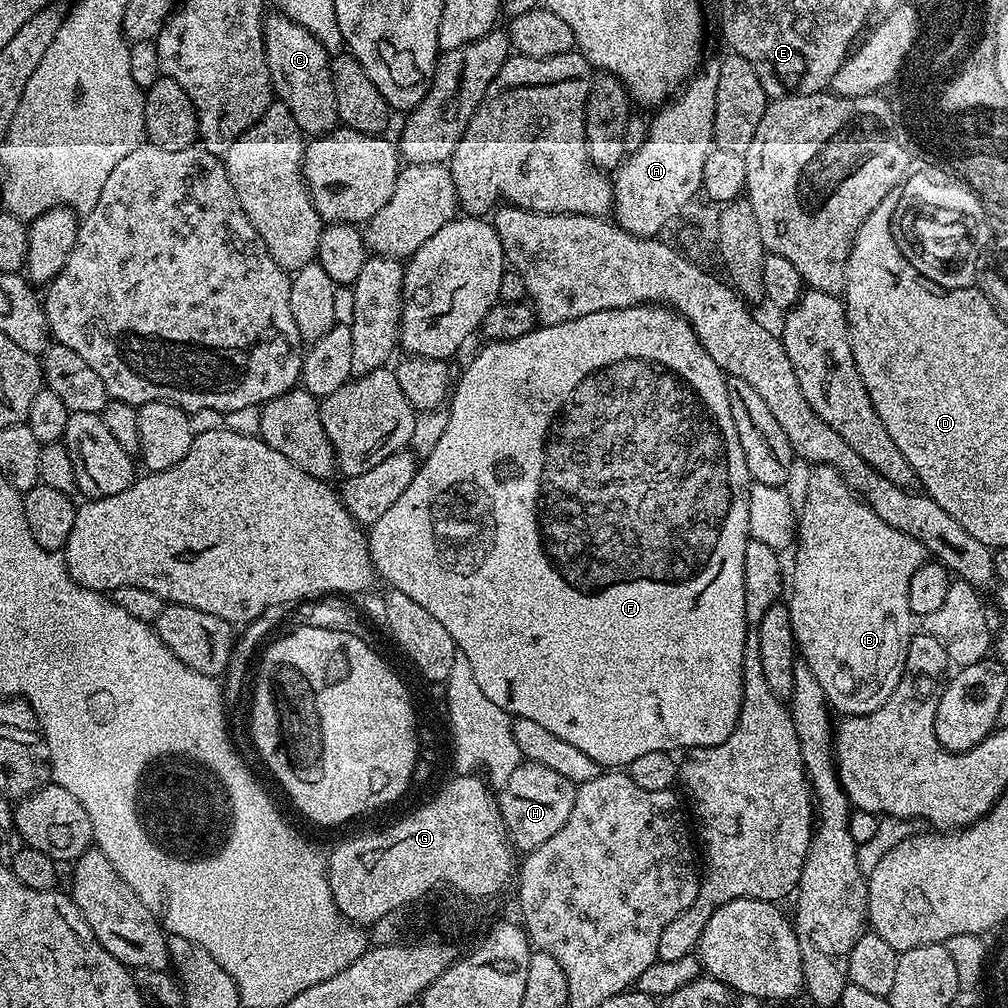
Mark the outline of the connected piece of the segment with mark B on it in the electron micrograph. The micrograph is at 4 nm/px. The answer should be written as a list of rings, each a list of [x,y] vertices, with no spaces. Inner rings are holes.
[[[818,464],[811,471],[812,473],[808,476],[808,489],[804,492],[804,509],[801,507],[798,512],[798,535],[794,541],[796,565],[790,568],[792,600],[787,601],[798,656],[806,666],[810,666],[810,670],[814,670],[814,678],[818,678],[818,683],[822,685],[829,705],[837,713],[840,711],[840,714],[844,716],[870,714],[874,710],[878,710],[878,706],[882,706],[886,702],[886,698],[890,698],[890,694],[894,694],[894,690],[904,673],[906,650],[914,635],[914,627],[912,628],[914,617],[908,601],[910,578],[914,578],[914,570],[918,570],[918,566],[925,564],[926,553],[924,547],[917,540],[902,534],[902,530],[894,530],[894,526],[886,526],[886,522],[882,522],[882,518],[878,518],[878,514],[874,514],[874,510],[870,510],[868,504],[865,504],[855,492],[849,490],[846,482],[833,468],[825,464]]]

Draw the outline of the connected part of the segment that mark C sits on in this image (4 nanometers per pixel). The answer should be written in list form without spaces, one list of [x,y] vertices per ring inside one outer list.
[[[268,14],[264,18],[266,64],[275,99],[294,114],[294,122],[298,122],[305,137],[324,136],[340,124],[338,98],[332,81],[332,61],[322,42],[318,42],[310,30],[298,26],[288,16],[275,15]]]

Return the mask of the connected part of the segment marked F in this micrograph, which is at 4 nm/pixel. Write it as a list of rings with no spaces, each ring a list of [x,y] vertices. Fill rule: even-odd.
[[[639,304],[633,308],[611,308],[605,312],[586,314],[577,320],[562,322],[561,324],[545,324],[532,329],[530,334],[522,334],[522,338],[513,340],[493,340],[483,345],[485,348],[469,362],[464,373],[459,373],[454,384],[454,391],[447,405],[448,421],[446,430],[442,434],[442,442],[430,450],[428,456],[419,461],[414,482],[406,486],[406,491],[370,526],[367,533],[368,549],[372,555],[372,567],[375,575],[380,576],[388,586],[402,590],[402,594],[414,598],[418,606],[423,606],[446,626],[450,638],[454,638],[456,651],[470,662],[470,670],[474,670],[474,679],[482,694],[494,702],[509,717],[530,718],[530,722],[539,722],[546,726],[558,738],[578,746],[594,762],[598,762],[605,769],[616,770],[634,762],[641,754],[650,754],[650,750],[672,752],[681,748],[709,748],[715,744],[726,742],[736,728],[740,717],[740,703],[742,702],[742,654],[746,642],[746,594],[744,593],[744,571],[742,558],[750,539],[748,535],[748,489],[750,477],[746,458],[742,454],[742,446],[738,442],[738,430],[734,430],[734,414],[730,414],[730,398],[726,398],[728,381],[724,371],[716,365],[714,358],[706,354],[702,342],[694,334],[692,325],[679,312],[655,304]]]

